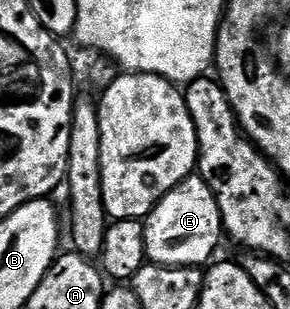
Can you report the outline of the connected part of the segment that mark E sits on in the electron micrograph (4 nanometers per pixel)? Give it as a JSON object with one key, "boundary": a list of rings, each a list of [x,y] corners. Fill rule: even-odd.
{"boundary":[[[198,175],[187,177],[160,200],[144,221],[146,258],[153,265],[204,267],[220,245],[222,222],[210,187]]]}

